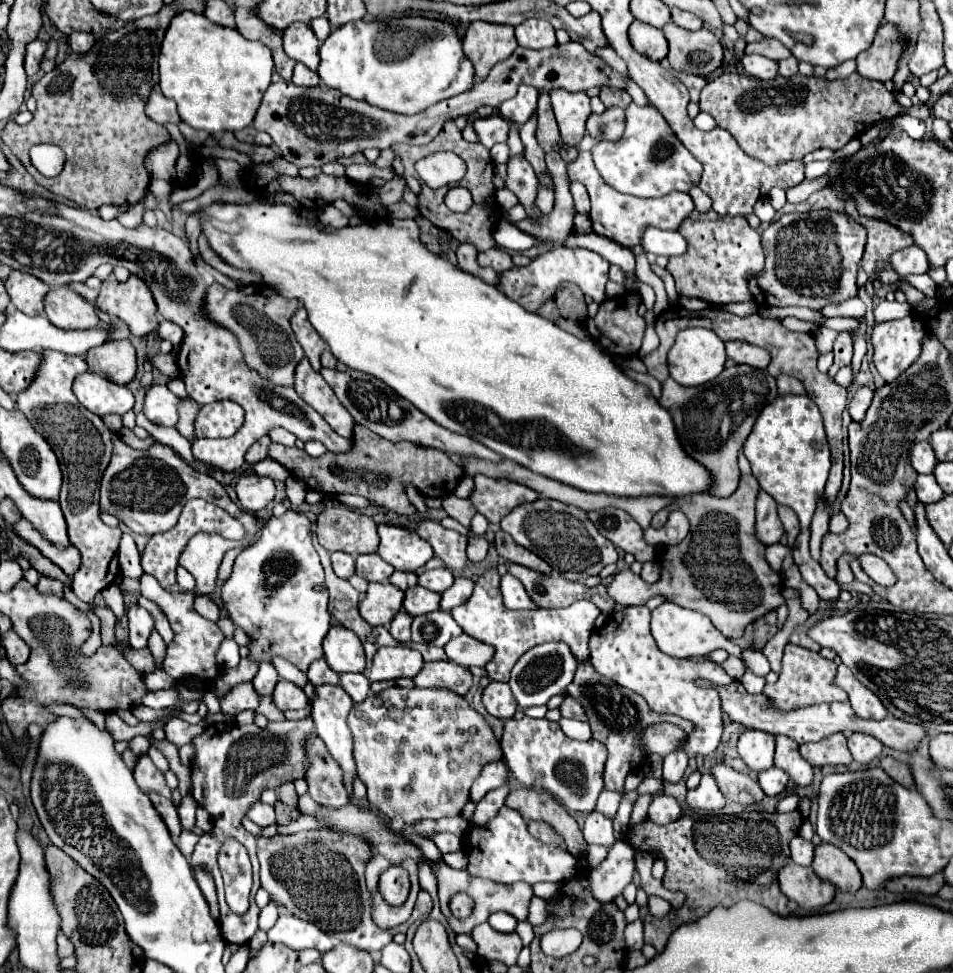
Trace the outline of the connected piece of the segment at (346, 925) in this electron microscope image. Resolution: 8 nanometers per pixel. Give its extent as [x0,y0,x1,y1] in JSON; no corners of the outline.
[257,829,395,951]

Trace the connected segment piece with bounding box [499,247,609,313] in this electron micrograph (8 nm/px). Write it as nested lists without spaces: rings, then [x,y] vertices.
[[[553,247],[545,255],[539,255],[527,267],[513,267],[499,277],[499,289],[513,301],[517,301],[527,311],[537,311],[545,299],[555,297],[555,289],[563,281],[575,281],[581,291],[593,301],[601,303],[605,299],[605,283],[607,283],[609,261],[605,261],[599,253],[581,249],[581,247]]]

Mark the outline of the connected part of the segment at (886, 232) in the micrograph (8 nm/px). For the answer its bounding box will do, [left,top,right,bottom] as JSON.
[845,199,913,283]

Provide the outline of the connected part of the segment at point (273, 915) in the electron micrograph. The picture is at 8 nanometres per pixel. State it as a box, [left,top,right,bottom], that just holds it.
[258,902,278,932]

